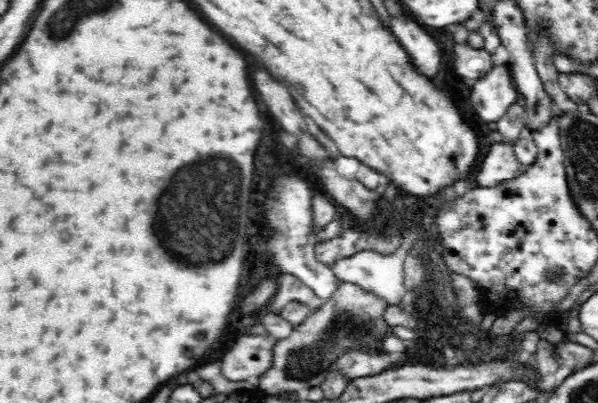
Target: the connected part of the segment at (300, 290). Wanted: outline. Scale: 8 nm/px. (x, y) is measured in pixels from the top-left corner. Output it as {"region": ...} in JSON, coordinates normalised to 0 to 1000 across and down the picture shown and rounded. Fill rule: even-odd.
{"region":[[[470,677],[465,730],[448,754],[448,772],[468,782],[478,764],[478,754],[492,749],[492,744],[522,764],[532,764],[543,752],[543,742],[528,734],[525,722],[508,707],[495,685]]]}

